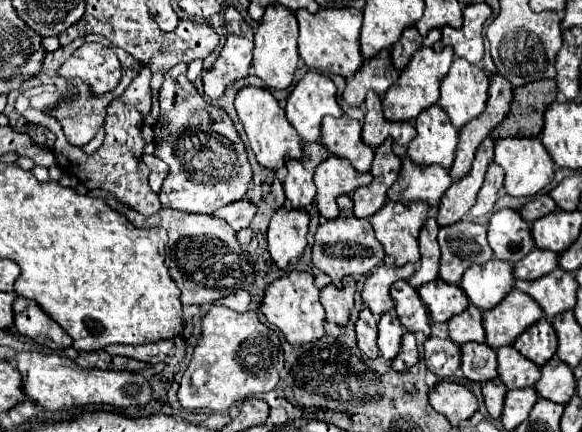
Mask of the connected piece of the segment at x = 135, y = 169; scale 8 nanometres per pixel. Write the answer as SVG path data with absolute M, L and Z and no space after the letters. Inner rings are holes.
M142 67L142 71L132 79L132 83L128 85L128 89L120 97L116 97L114 101L110 101L110 105L106 107L104 122L106 137L104 137L104 143L90 157L80 147L74 147L74 145L70 145L66 141L66 137L62 135L62 127L58 125L58 121L54 117L44 115L40 109L30 107L28 93L24 93L24 95L20 95L16 99L16 111L18 113L26 113L26 119L30 123L46 125L56 135L54 155L56 155L56 163L60 165L60 169L64 173L72 173L88 189L106 189L106 191L110 191L122 203L130 205L130 209L142 213L146 217L154 215L154 213L158 213L162 209L158 195L148 187L148 169L146 169L144 161L140 159L142 157L142 149L144 149L144 141L140 137L142 115L146 111L150 111L150 77L152 77L150 67Z

